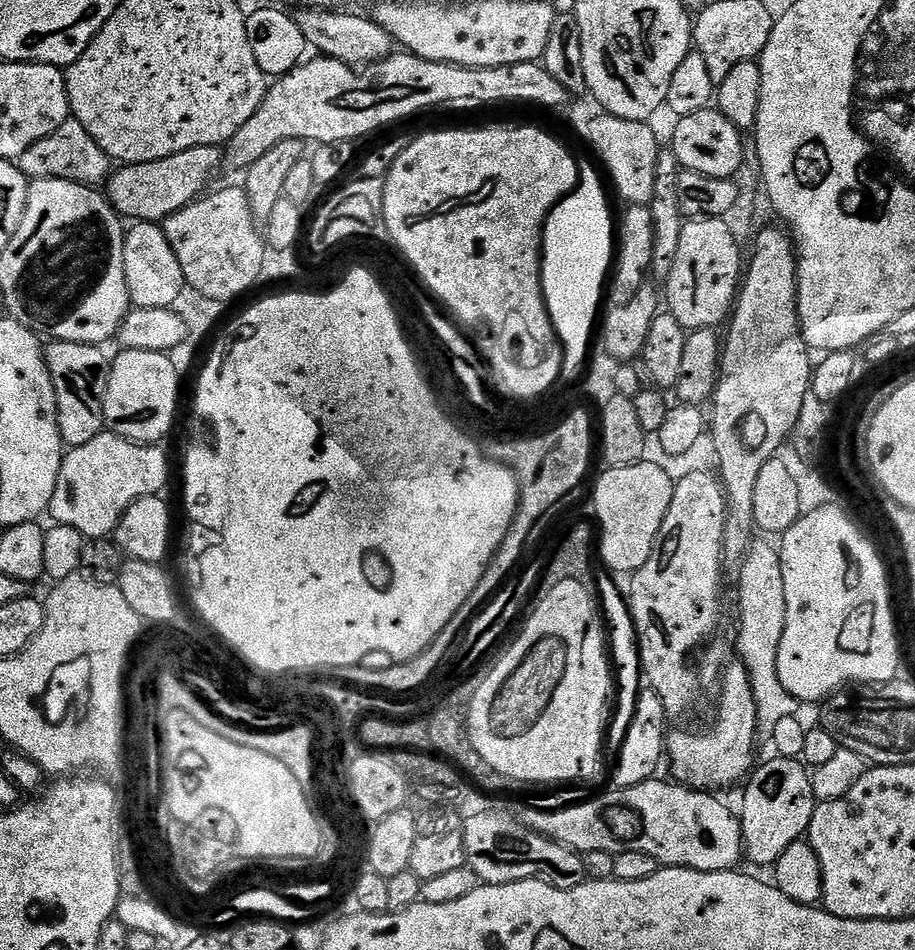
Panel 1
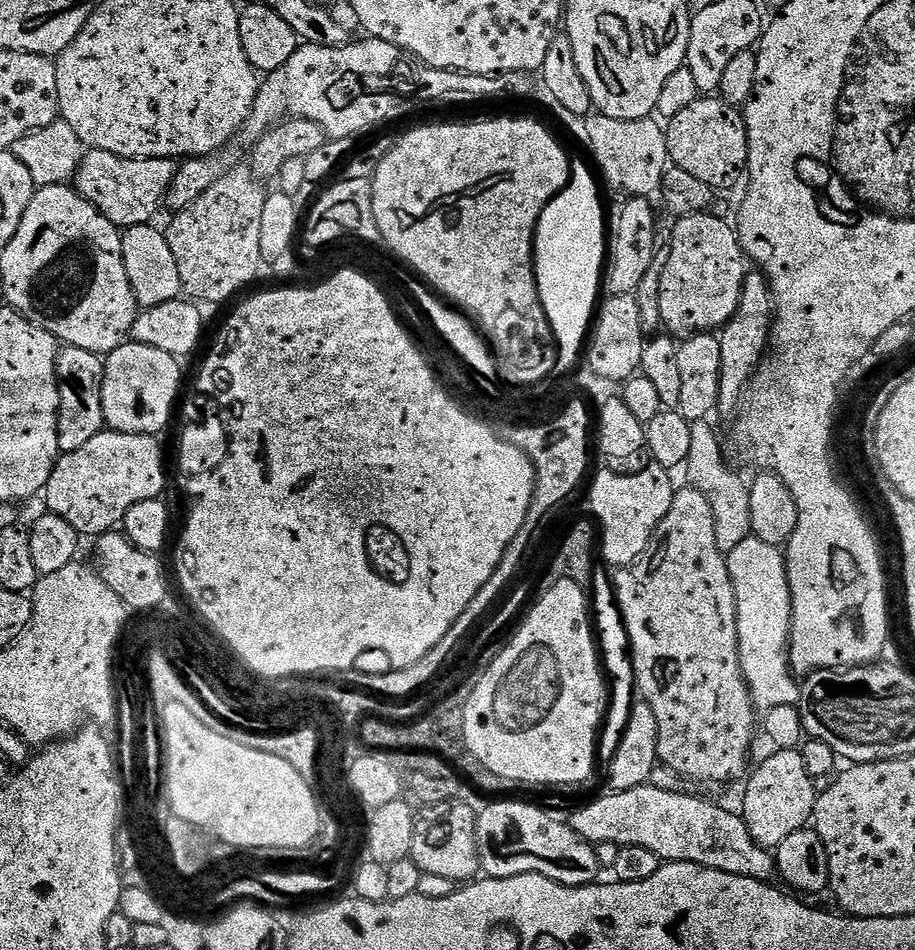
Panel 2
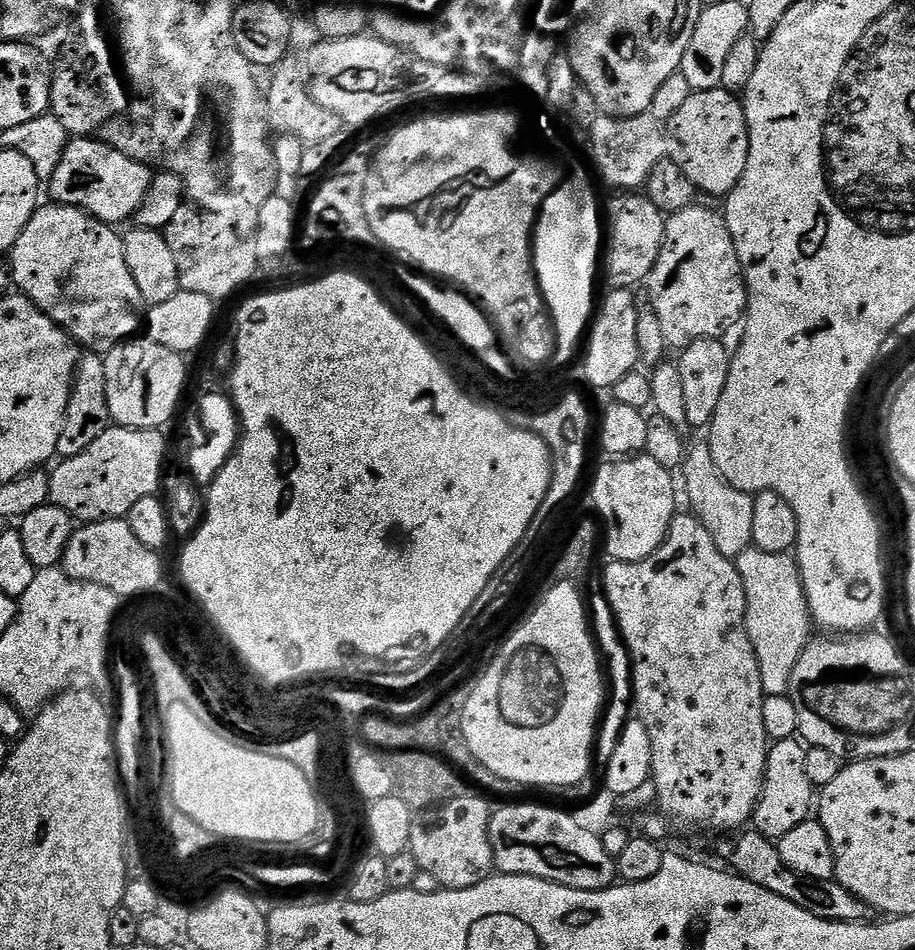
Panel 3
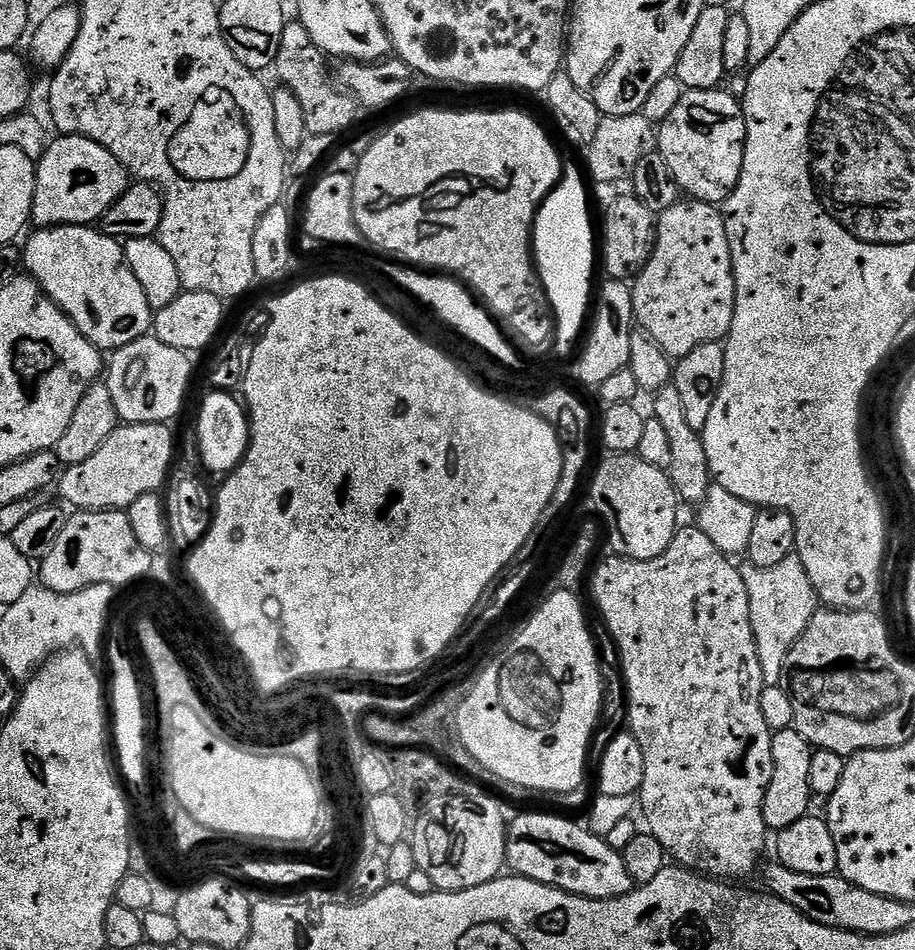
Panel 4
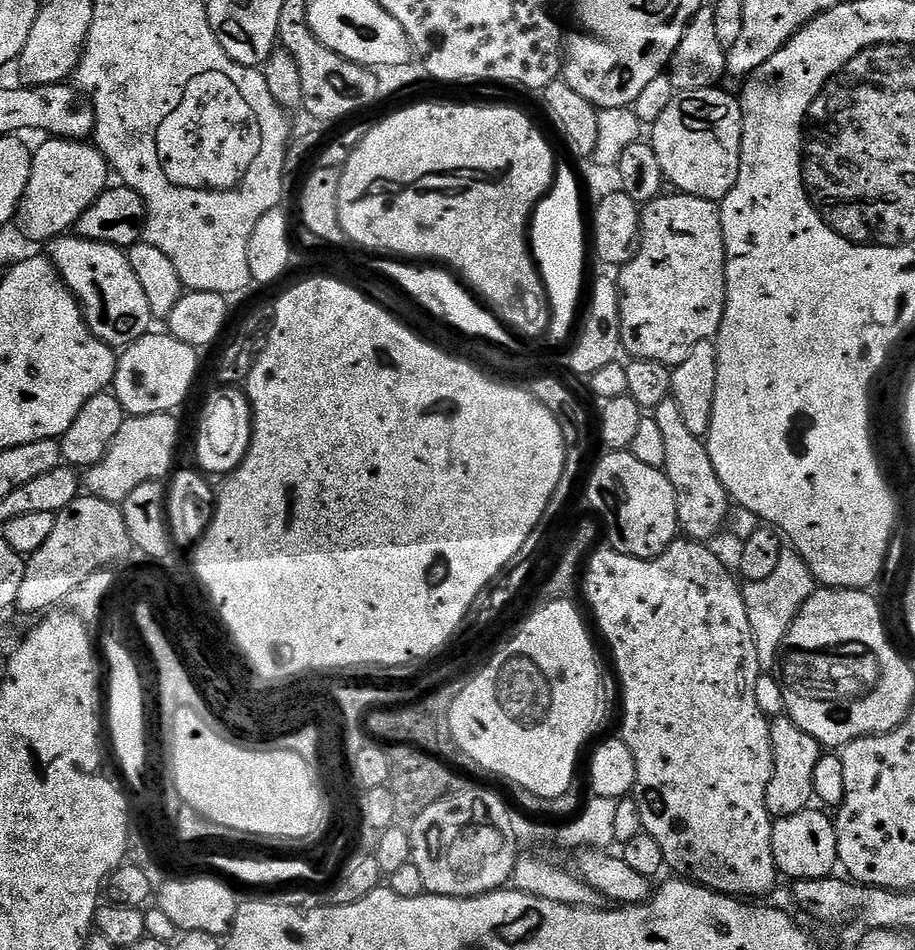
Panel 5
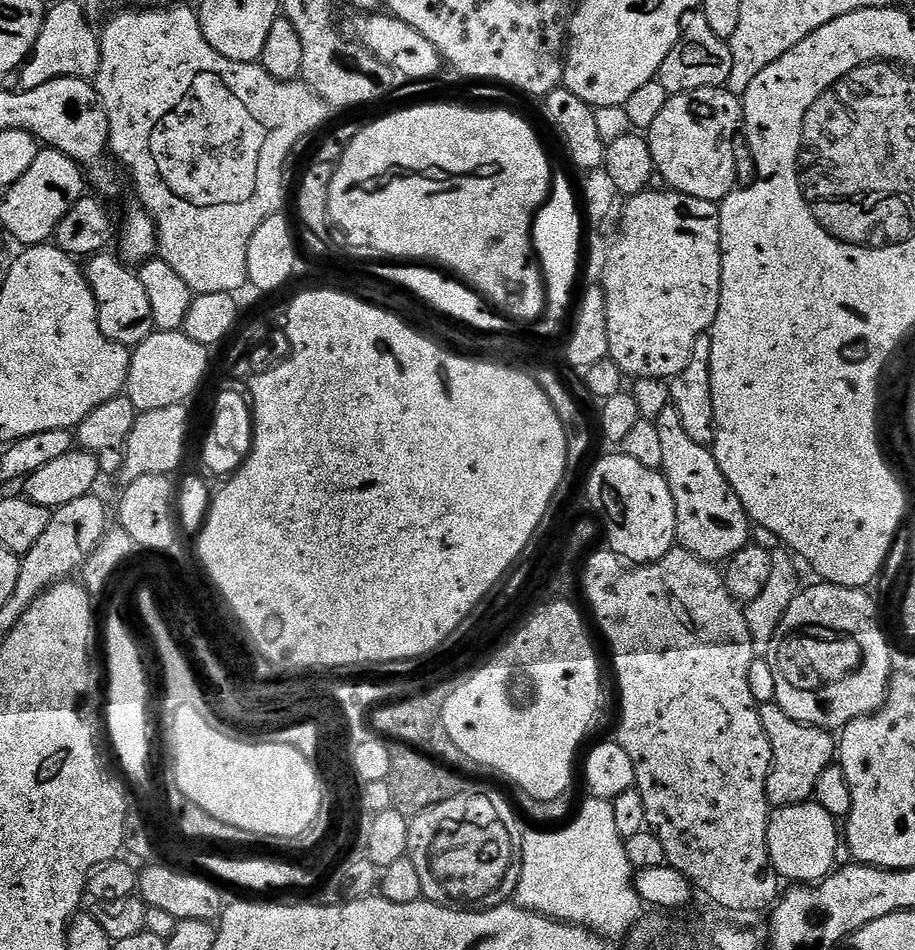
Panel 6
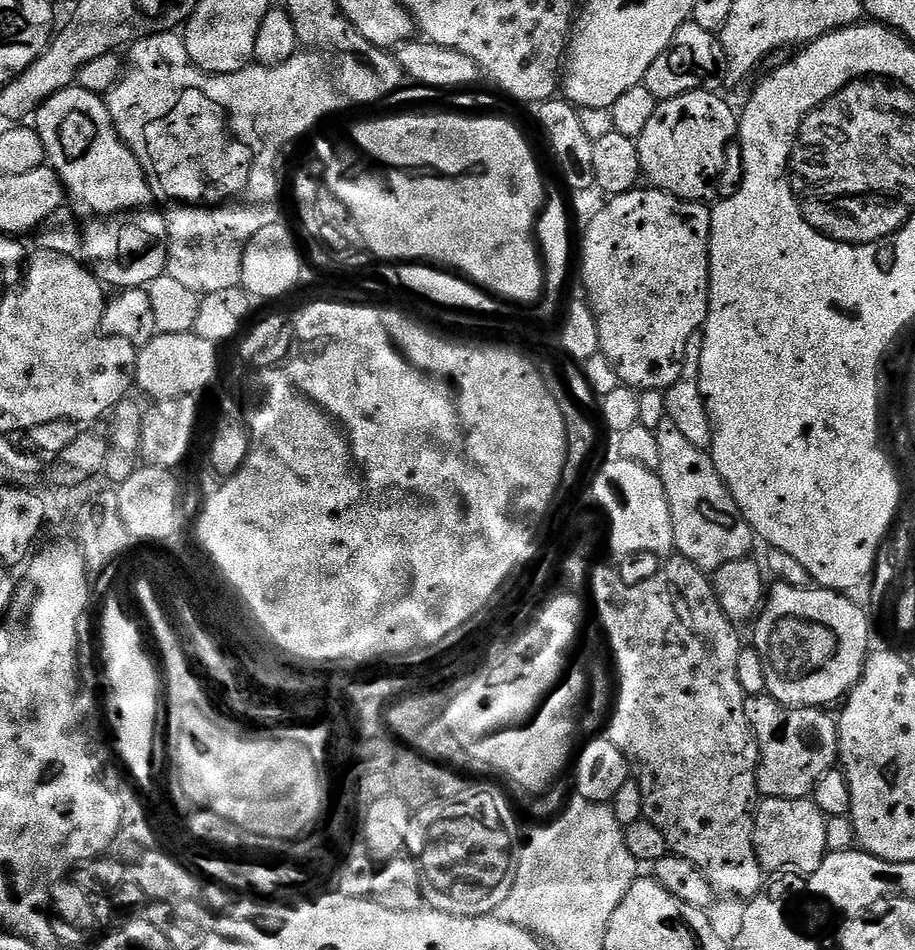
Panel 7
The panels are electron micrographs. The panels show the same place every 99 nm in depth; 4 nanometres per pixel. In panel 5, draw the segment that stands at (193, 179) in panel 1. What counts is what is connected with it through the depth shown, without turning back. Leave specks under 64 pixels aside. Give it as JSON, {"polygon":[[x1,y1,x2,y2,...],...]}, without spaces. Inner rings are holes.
{"polygon":[[48,138,32,154,30,182,16,211,15,223,27,236,37,242,51,242,57,236,75,229,78,218,110,186,110,165,95,143,84,140]]}

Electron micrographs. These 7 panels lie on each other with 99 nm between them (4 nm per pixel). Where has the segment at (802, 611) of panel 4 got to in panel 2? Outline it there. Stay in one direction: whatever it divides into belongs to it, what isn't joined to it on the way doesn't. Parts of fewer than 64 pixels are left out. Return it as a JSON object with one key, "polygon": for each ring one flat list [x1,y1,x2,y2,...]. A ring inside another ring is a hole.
{"polygon":[[750,535,728,552,725,560,738,610,739,662,751,692,753,707,763,714,779,706,798,706,802,686,795,678,788,654,792,630,792,595,787,557,780,548]]}

